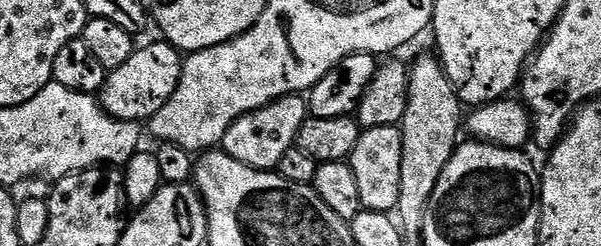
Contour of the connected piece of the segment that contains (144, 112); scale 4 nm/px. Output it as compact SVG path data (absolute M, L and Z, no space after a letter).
M165 41L150 43L147 47L139 46L124 61L124 65L113 68L107 74L106 86L102 88L100 97L103 106L117 120L148 121L176 93L176 85L182 76L183 56L177 47Z

